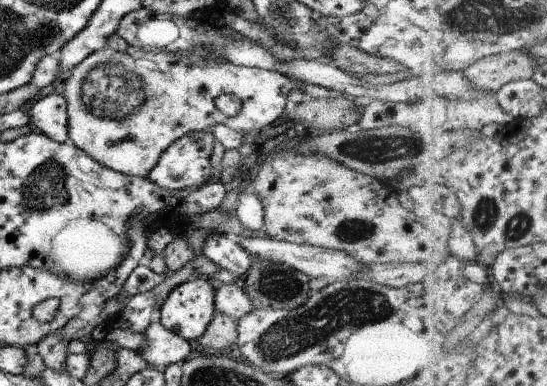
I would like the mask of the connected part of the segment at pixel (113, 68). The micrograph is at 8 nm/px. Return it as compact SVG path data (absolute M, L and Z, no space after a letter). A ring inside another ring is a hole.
M130 46L126 52L110 47L92 52L80 60L65 80L63 98L67 113L67 134L78 149L90 159L125 176L146 178L154 167L158 156L175 139L193 131L212 130L216 123L222 123L241 135L251 138L262 127L270 125L282 115L286 105L286 95L294 87L303 91L306 99L336 97L335 93L320 86L292 81L276 70L235 66L230 62L215 64L200 62L188 65L179 58L175 49L142 49ZM220 94L234 94L241 103L239 112L228 117L221 114L213 105L214 98Z

